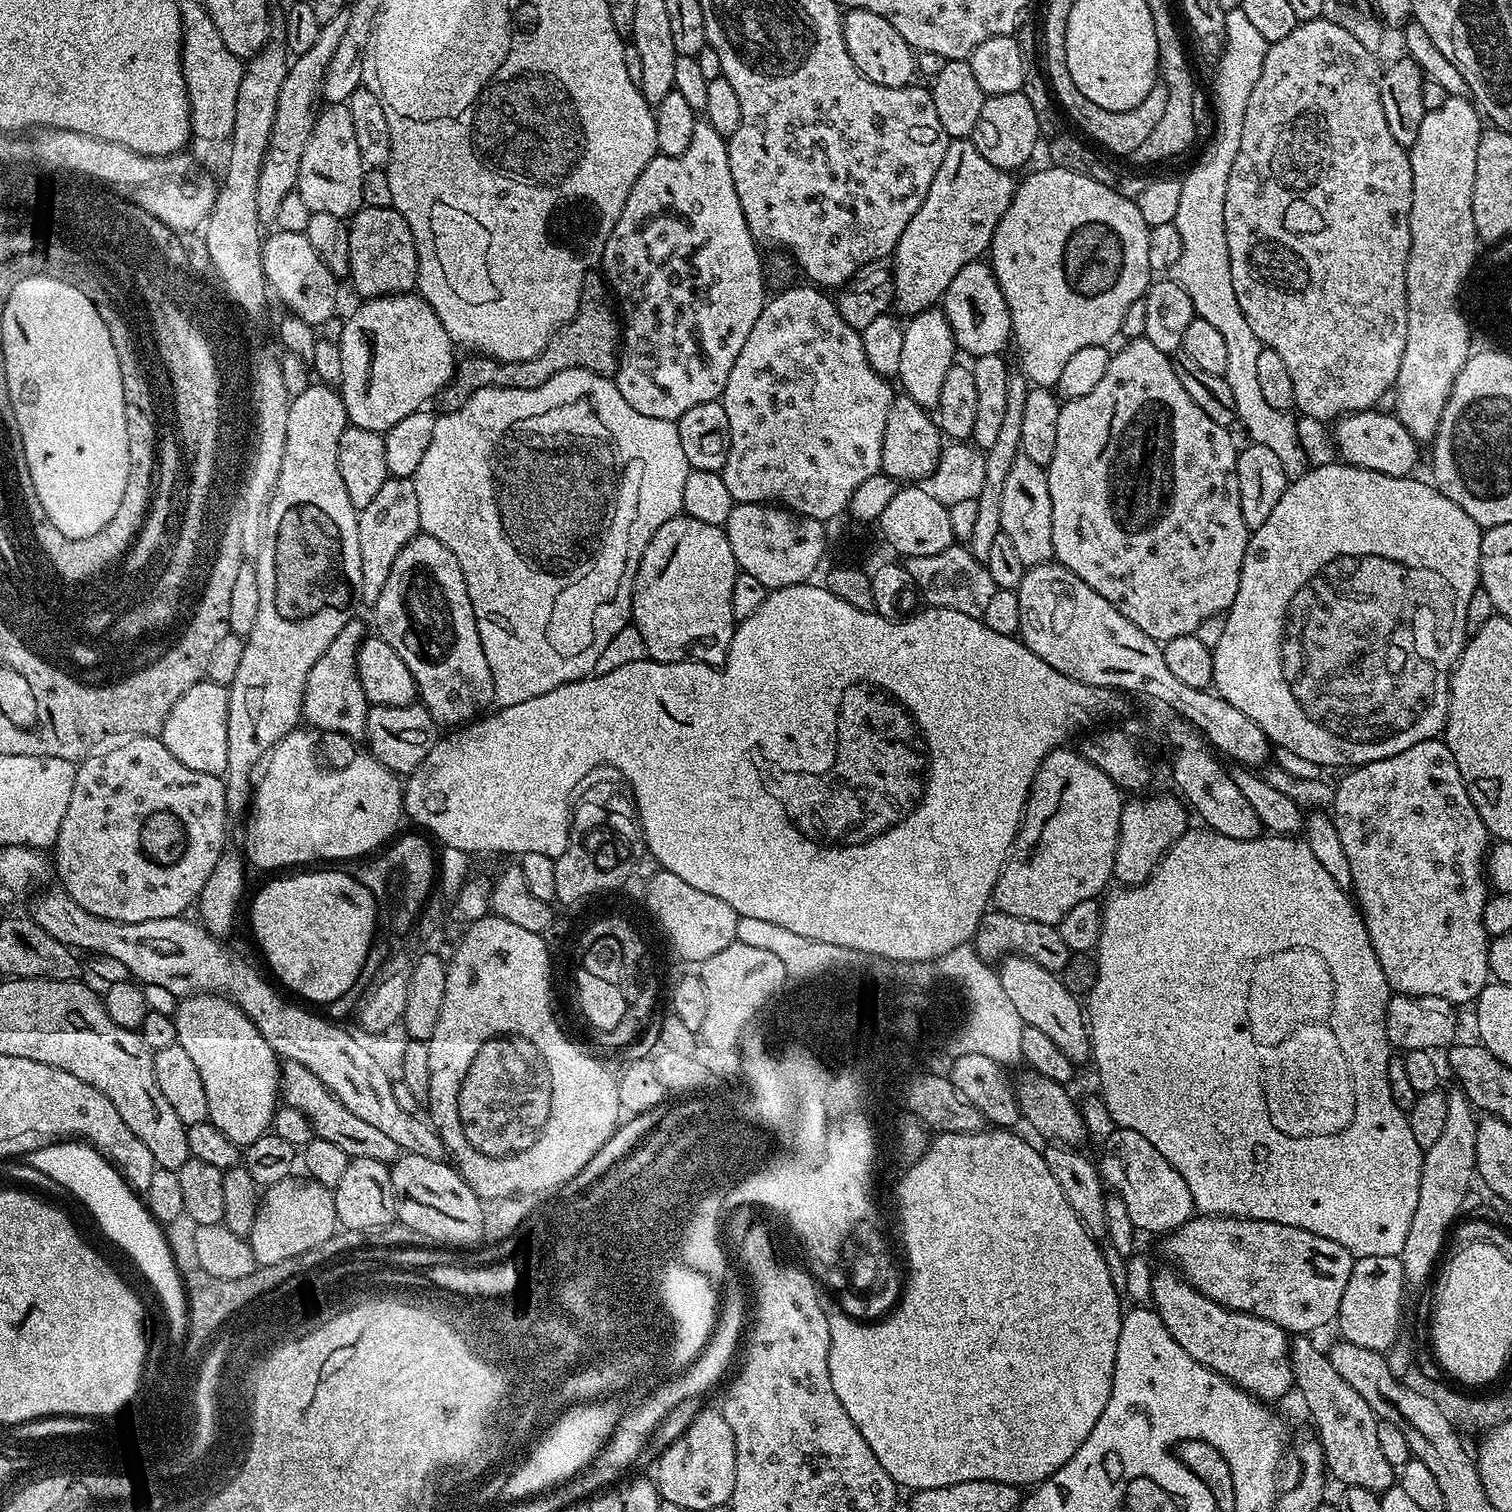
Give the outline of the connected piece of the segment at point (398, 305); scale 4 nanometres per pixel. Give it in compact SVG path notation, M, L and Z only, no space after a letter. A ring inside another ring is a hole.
M397 294L395 296L374 296L363 301L364 304L352 317L348 316L344 321L344 329L339 341L340 353L342 354L342 378L338 385L338 391L344 397L344 405L346 406L346 414L348 415L349 425L353 428L361 428L362 430L374 430L378 433L389 432L398 422L402 422L402 418L406 418L406 414L414 414L421 411L425 407L424 404L428 399L439 397L440 391L452 381L452 373L455 372L458 363L458 356L455 356L454 345L450 334L446 334L446 326L442 326L442 322L438 322L438 314L434 314L434 310L424 301L424 297L419 294Z

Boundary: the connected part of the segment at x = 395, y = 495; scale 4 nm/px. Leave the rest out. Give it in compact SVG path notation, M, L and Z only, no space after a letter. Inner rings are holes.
M393 476L388 479L370 498L370 506L358 512L358 550L362 554L362 578L358 585L358 596L368 606L375 605L378 594L382 594L382 586L386 586L386 578L390 578L390 566L394 566L394 558L398 558L398 550L406 546L421 531L418 514L418 490L411 478Z

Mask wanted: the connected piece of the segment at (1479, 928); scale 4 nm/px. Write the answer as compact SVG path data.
M1443 739L1423 740L1414 746L1410 746L1410 750L1402 750L1402 754L1394 754L1390 758L1382 758L1378 762L1361 764L1351 770L1345 771L1341 776L1344 777L1341 778L1340 785L1337 783L1334 788L1335 796L1330 805L1330 815L1334 822L1334 826L1338 830L1338 839L1342 841L1342 847L1346 849L1346 858L1350 862L1350 874L1352 875L1351 891L1354 893L1355 903L1358 905L1359 911L1363 915L1364 925L1370 934L1370 942L1374 946L1374 954L1378 954L1378 962L1382 966L1382 974L1386 974L1386 982L1388 983L1389 989L1391 989L1393 993L1402 996L1433 996L1434 998L1446 998L1457 1006L1463 1006L1467 1000L1468 1003L1475 1001L1476 997L1480 995L1481 990L1490 983L1490 977L1488 975L1488 941L1490 937L1482 923L1482 910L1486 906L1486 902L1490 895L1490 881L1486 875L1486 857L1490 851L1490 833L1488 827L1482 822L1482 818L1478 814L1478 810L1474 806L1474 802L1470 798L1470 794L1462 782L1462 774L1458 774L1458 762L1454 762L1454 754L1450 754L1450 750Z

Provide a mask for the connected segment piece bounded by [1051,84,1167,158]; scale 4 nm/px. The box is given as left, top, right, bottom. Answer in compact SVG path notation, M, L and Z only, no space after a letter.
M1055 84L1051 88L1051 93L1059 111L1068 120L1072 119L1081 128L1079 131L1093 145L1099 146L1101 149L1104 147L1106 151L1113 152L1116 156L1124 156L1124 158L1131 157L1132 152L1146 141L1154 126L1162 119L1167 102L1167 92L1160 92L1157 84L1153 86L1150 94L1141 104L1134 106L1134 110L1102 110L1102 106L1090 102L1090 98L1086 98L1086 94L1082 94L1082 90L1078 90L1078 86L1074 86L1074 84Z

